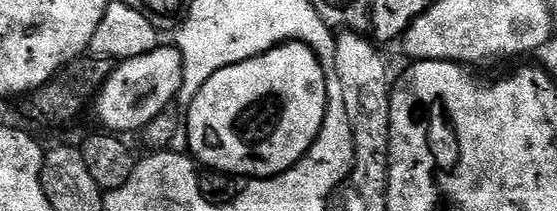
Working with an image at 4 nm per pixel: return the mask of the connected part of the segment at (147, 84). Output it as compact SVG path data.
M160 44L155 47L154 50L150 50L148 54L145 56L137 56L136 58L124 58L122 61L118 63L112 69L111 75L107 78L107 82L100 90L96 102L95 102L95 109L97 108L95 114L99 117L99 122L101 125L100 127L106 128L108 131L111 132L123 132L119 130L135 130L135 132L142 131L143 127L149 124L149 120L153 120L153 116L157 116L164 108L169 105L172 105L176 100L175 97L180 97L181 91L183 88L183 61L181 60L181 56L179 55L178 49L174 45L168 44Z

